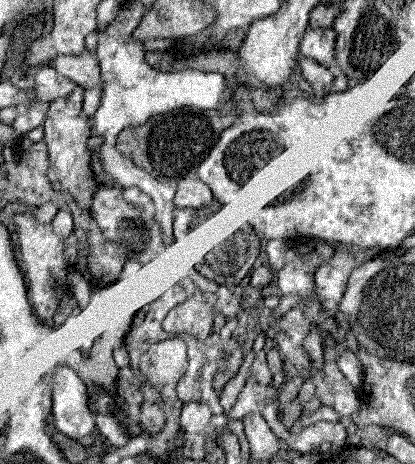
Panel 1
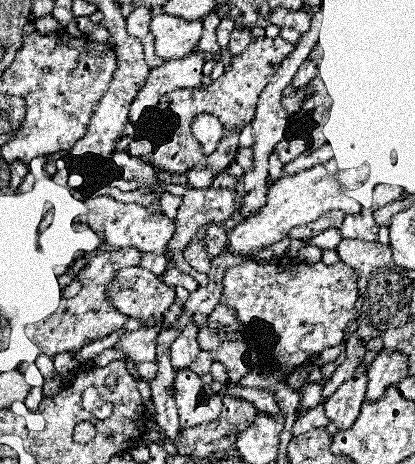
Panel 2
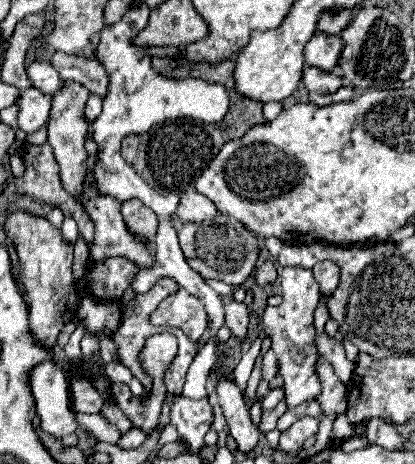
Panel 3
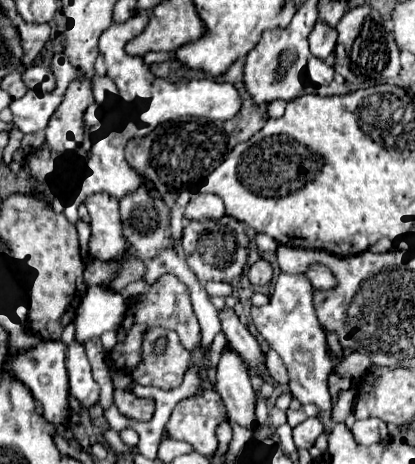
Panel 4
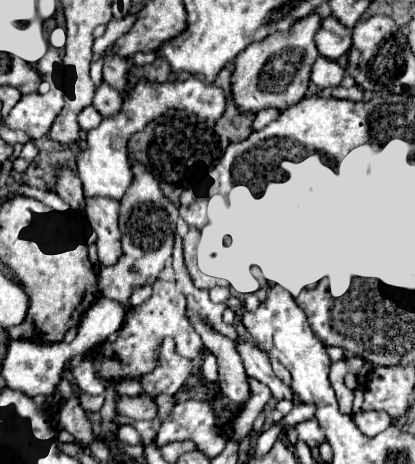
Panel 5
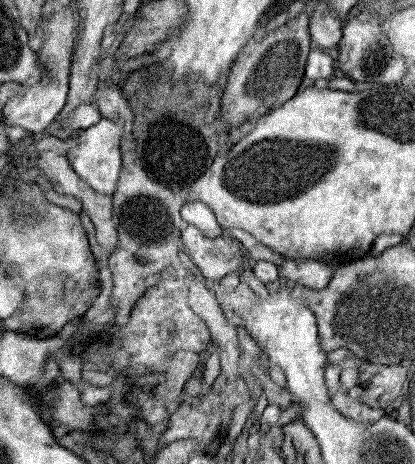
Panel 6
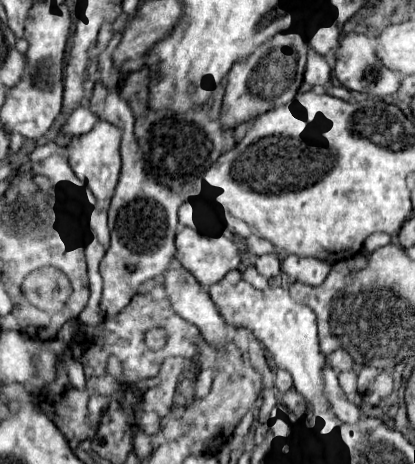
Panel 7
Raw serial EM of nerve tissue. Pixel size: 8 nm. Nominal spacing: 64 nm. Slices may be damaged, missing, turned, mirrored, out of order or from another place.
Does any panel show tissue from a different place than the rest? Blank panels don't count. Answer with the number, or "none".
2

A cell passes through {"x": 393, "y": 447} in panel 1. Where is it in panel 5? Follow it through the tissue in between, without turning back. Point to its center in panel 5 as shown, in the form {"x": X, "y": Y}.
{"x": 371, "y": 424}

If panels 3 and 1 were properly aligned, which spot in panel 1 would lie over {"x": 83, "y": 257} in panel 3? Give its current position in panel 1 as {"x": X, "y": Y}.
{"x": 78, "y": 242}

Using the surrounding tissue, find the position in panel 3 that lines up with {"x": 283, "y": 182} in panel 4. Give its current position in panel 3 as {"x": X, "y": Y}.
{"x": 272, "y": 188}

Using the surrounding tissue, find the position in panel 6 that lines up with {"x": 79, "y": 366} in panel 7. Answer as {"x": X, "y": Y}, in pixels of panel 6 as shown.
{"x": 76, "y": 361}

